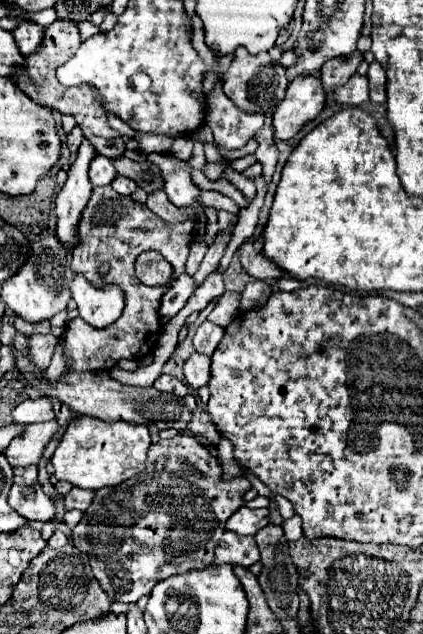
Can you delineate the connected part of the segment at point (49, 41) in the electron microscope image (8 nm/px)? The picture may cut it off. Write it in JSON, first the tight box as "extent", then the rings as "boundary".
{"extent":[16,20,126,160],"boundary":[[[56,20],[54,24],[50,24],[46,28],[42,48],[36,54],[26,56],[26,66],[22,68],[22,72],[18,72],[18,80],[16,80],[18,88],[22,88],[22,92],[26,96],[30,96],[36,104],[50,108],[50,110],[58,110],[60,114],[74,116],[76,126],[80,126],[84,138],[94,146],[96,154],[106,156],[110,160],[116,160],[116,158],[124,156],[126,146],[124,146],[122,136],[116,130],[110,128],[108,114],[102,108],[102,104],[96,100],[92,86],[90,84],[78,84],[78,86],[72,86],[72,88],[66,88],[56,78],[56,68],[62,66],[66,60],[70,60],[78,48],[80,48],[78,24],[72,22],[72,20]]]}

